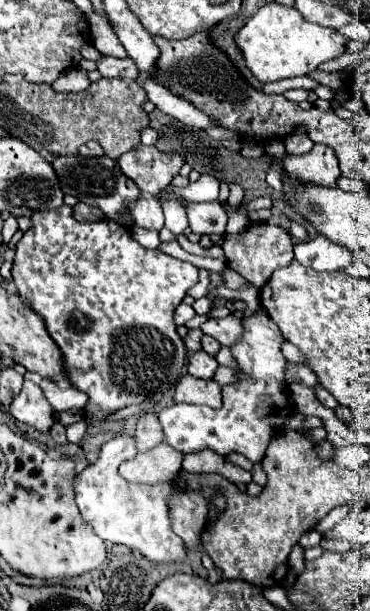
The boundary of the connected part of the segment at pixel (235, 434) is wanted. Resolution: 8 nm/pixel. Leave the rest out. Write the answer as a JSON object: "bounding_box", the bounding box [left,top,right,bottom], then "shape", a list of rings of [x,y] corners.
{"bounding_box":[159,307,293,463],"shape":[[[263,307],[241,321],[244,332],[240,341],[231,347],[233,359],[237,361],[235,383],[229,385],[231,391],[225,391],[223,387],[221,409],[175,403],[159,411],[165,443],[179,453],[199,453],[203,449],[211,449],[217,455],[239,453],[251,463],[257,463],[263,459],[273,435],[285,429],[287,417],[293,415],[285,381],[287,359],[281,353],[281,345],[285,341],[283,335]]]}

